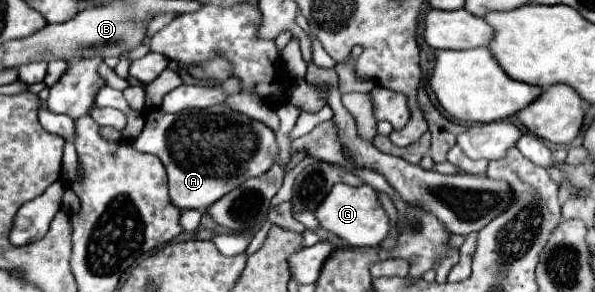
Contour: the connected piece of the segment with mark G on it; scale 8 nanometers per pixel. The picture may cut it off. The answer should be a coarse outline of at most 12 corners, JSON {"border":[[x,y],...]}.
{"border":[[333,185],[315,217],[349,247],[375,247],[389,217],[369,185]]}

